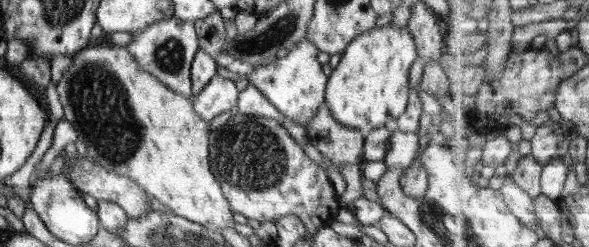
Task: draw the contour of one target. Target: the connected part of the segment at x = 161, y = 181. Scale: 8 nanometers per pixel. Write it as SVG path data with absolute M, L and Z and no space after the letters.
M107 38L98 44L89 44L87 48L79 51L72 57L72 65L68 71L63 72L63 75L58 82L57 92L59 100L64 110L64 117L72 124L78 132L79 140L83 140L86 144L87 156L96 164L103 166L106 170L112 171L116 174L128 177L133 180L144 192L150 197L156 198L158 202L162 203L166 208L172 210L174 214L187 218L189 221L200 223L202 226L213 228L215 230L222 230L224 228L233 227L235 222L232 217L232 211L229 203L222 194L220 183L216 180L215 174L210 168L210 153L209 153L209 123L202 120L194 110L190 98L186 98L183 94L170 90L164 86L155 76L149 74L147 71L142 71L138 67L138 63L134 61L134 57L128 53L124 46L118 46L111 43Z

